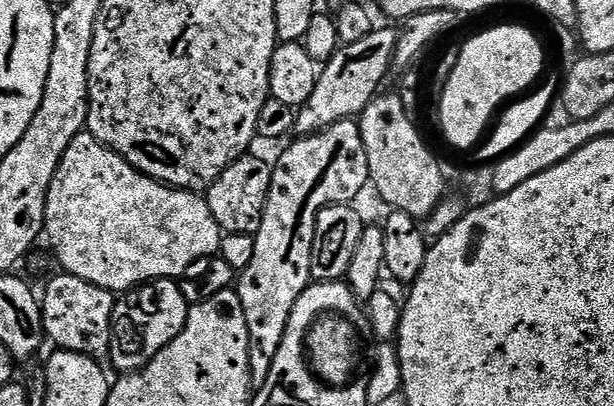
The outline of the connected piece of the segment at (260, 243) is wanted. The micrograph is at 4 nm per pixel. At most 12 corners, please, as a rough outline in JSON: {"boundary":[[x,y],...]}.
{"boundary":[[356,120],[272,164],[254,258],[234,284],[264,385],[313,283],[318,214],[370,184]]}

